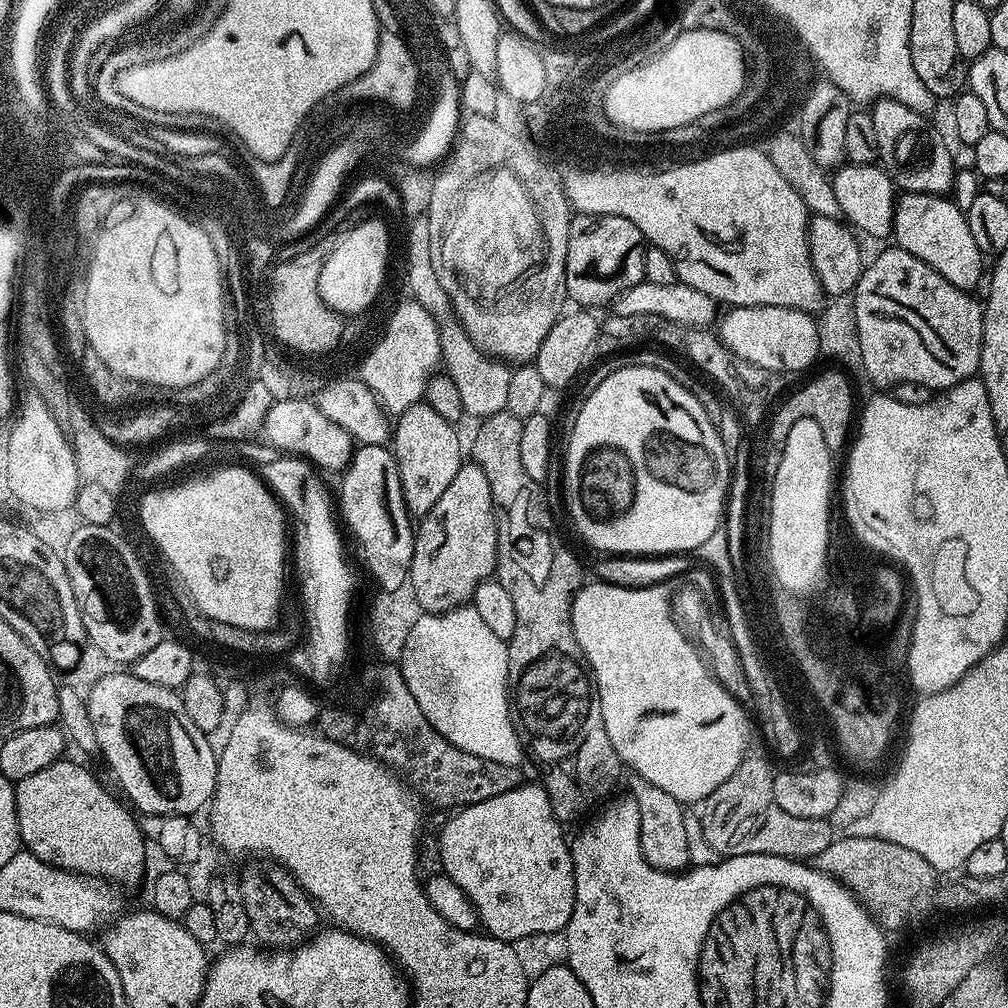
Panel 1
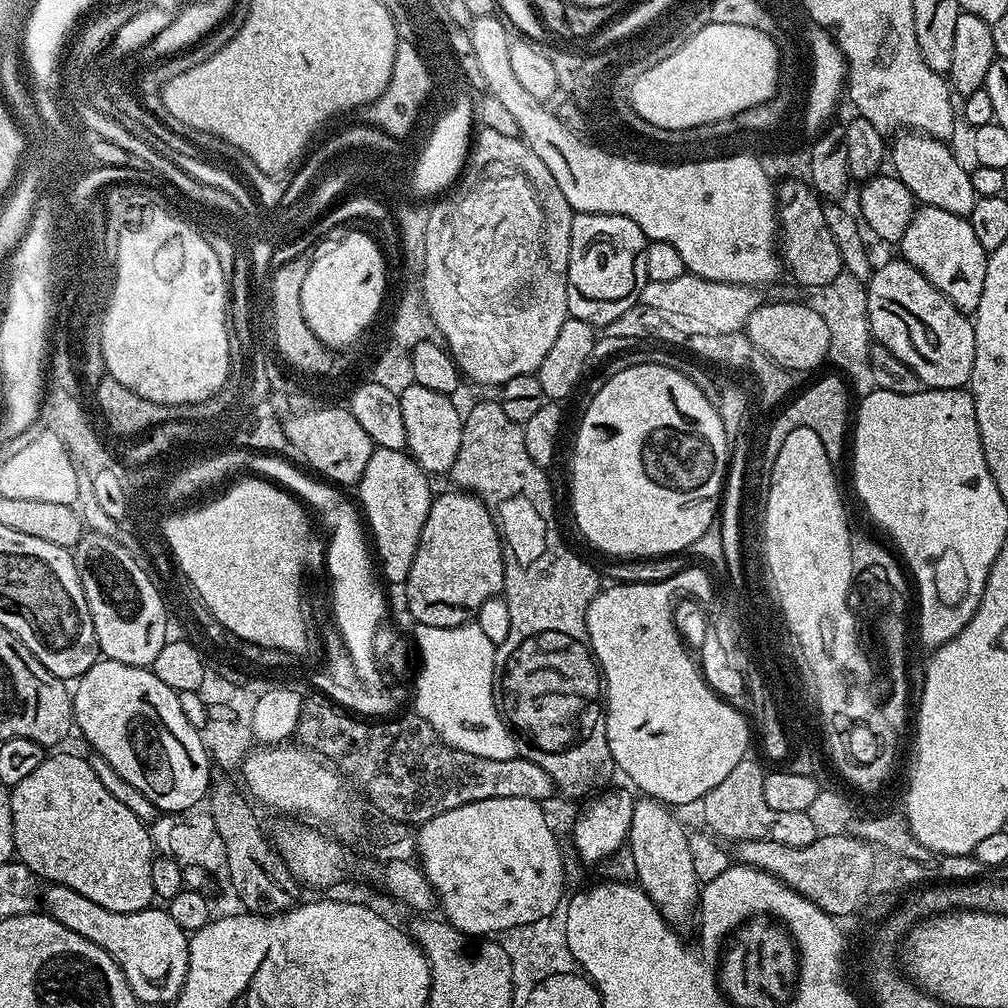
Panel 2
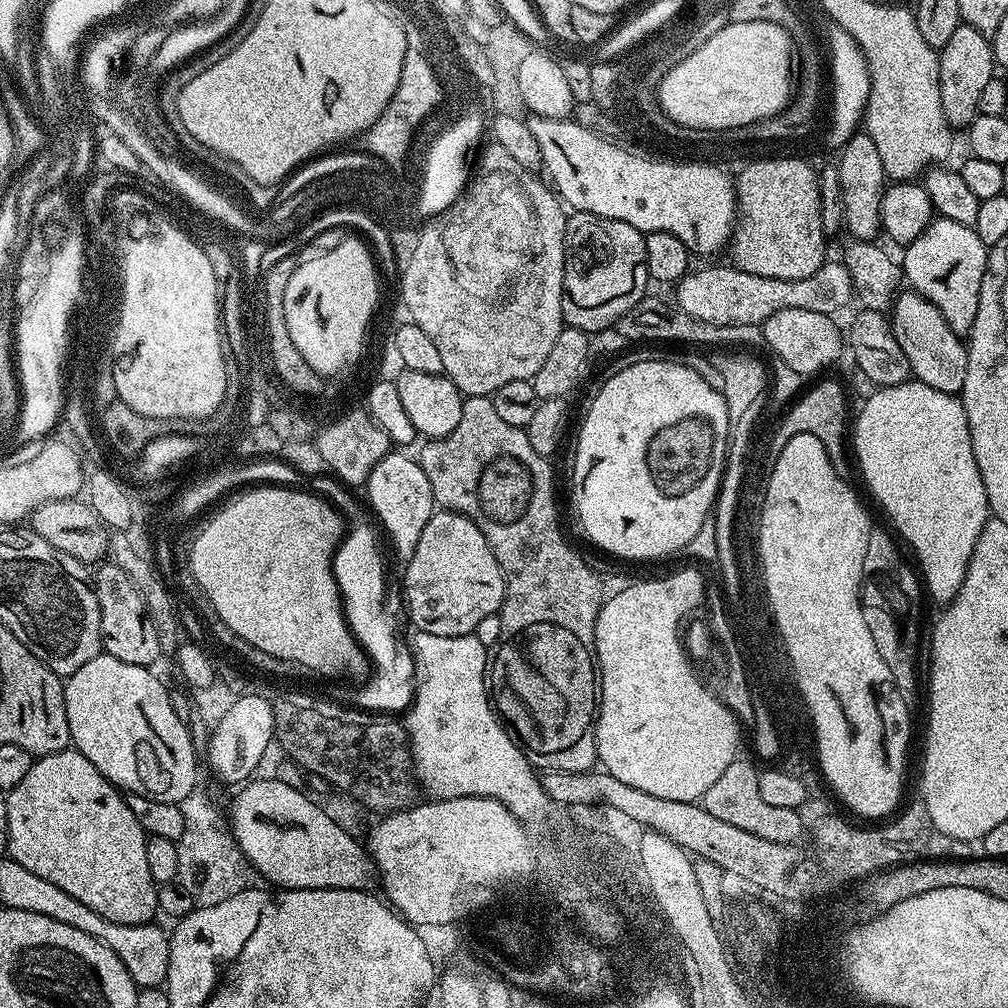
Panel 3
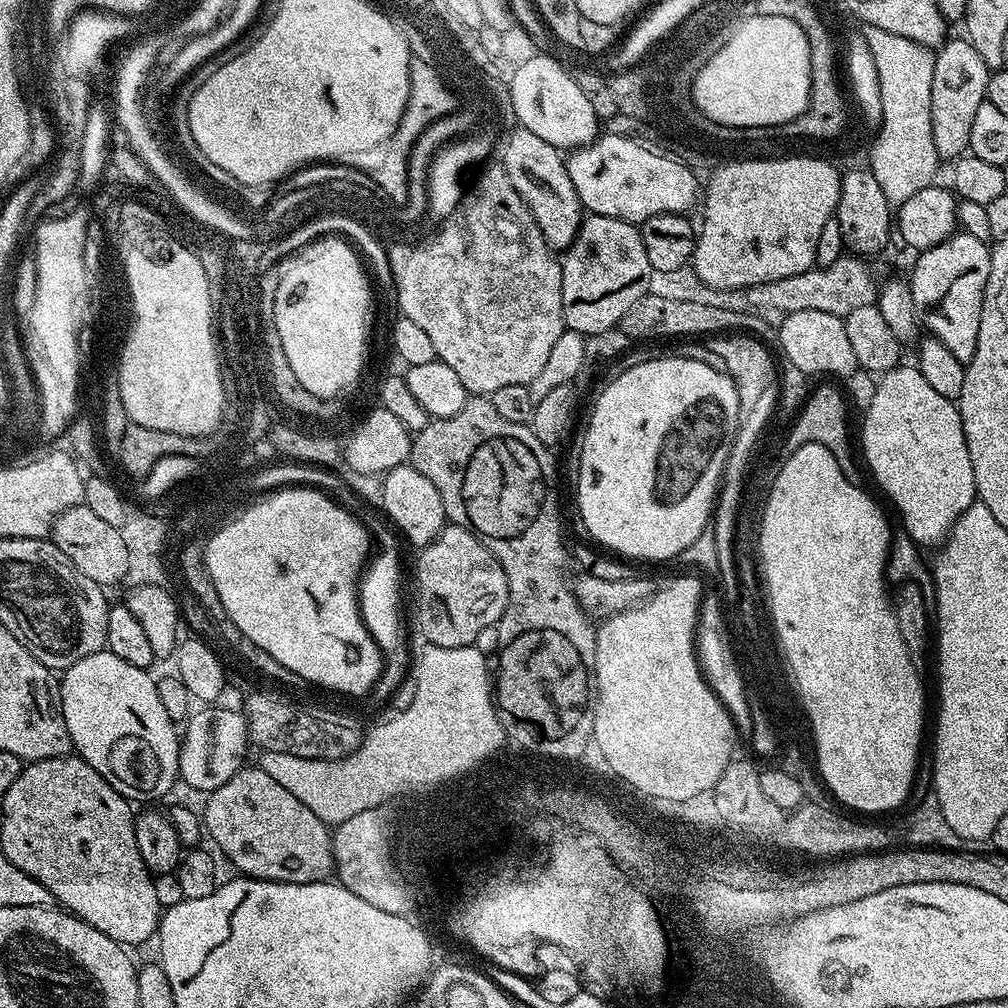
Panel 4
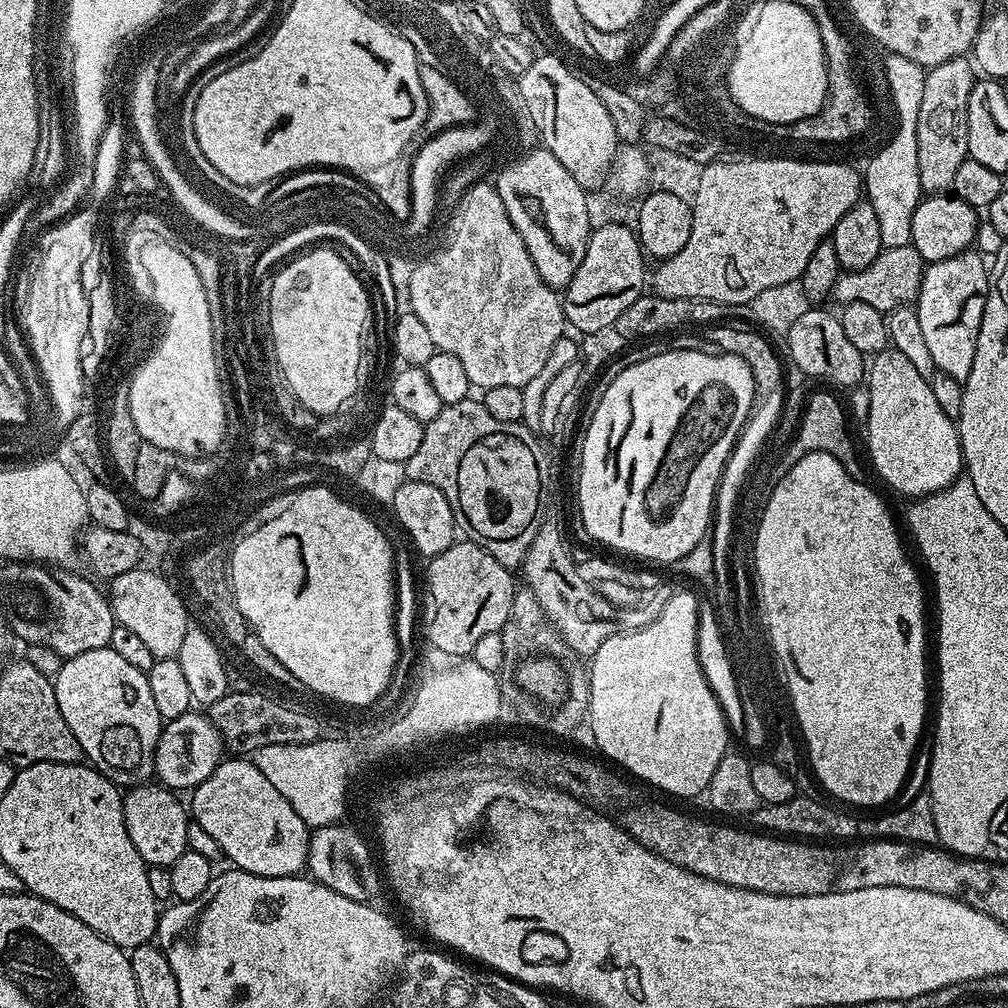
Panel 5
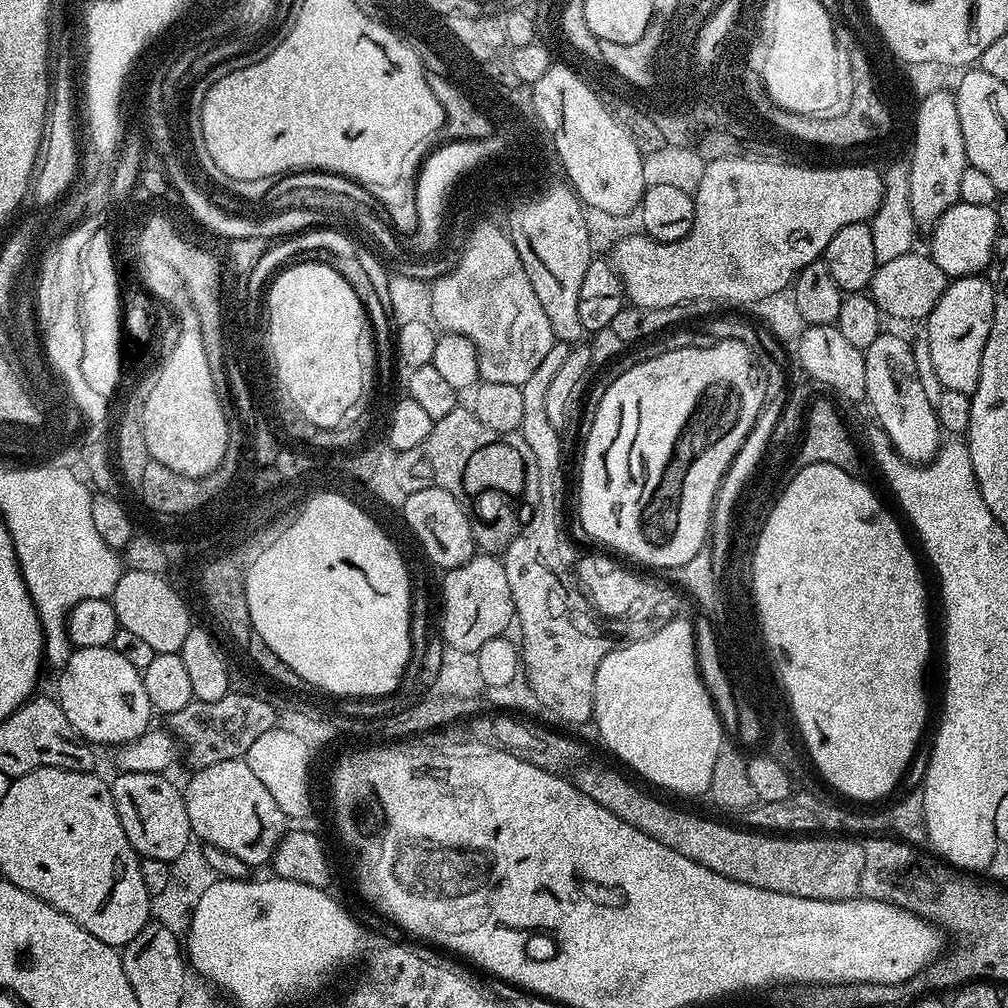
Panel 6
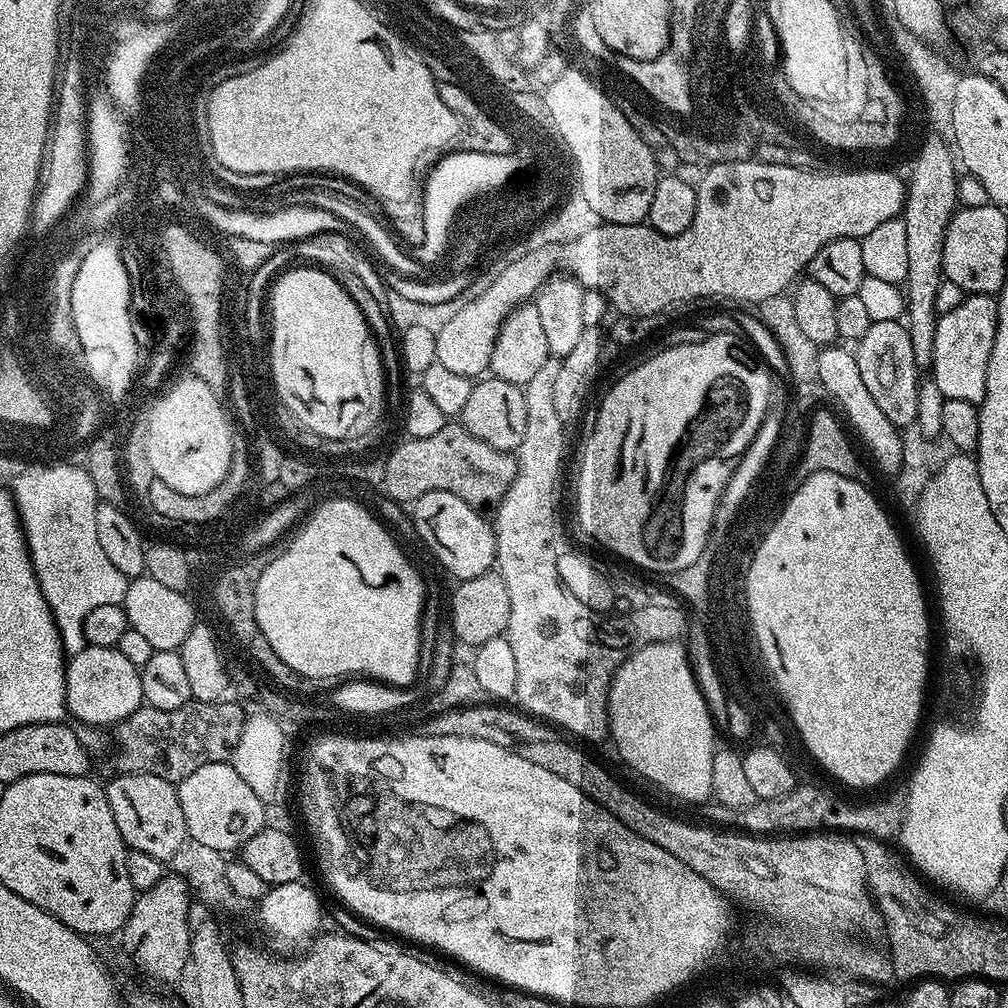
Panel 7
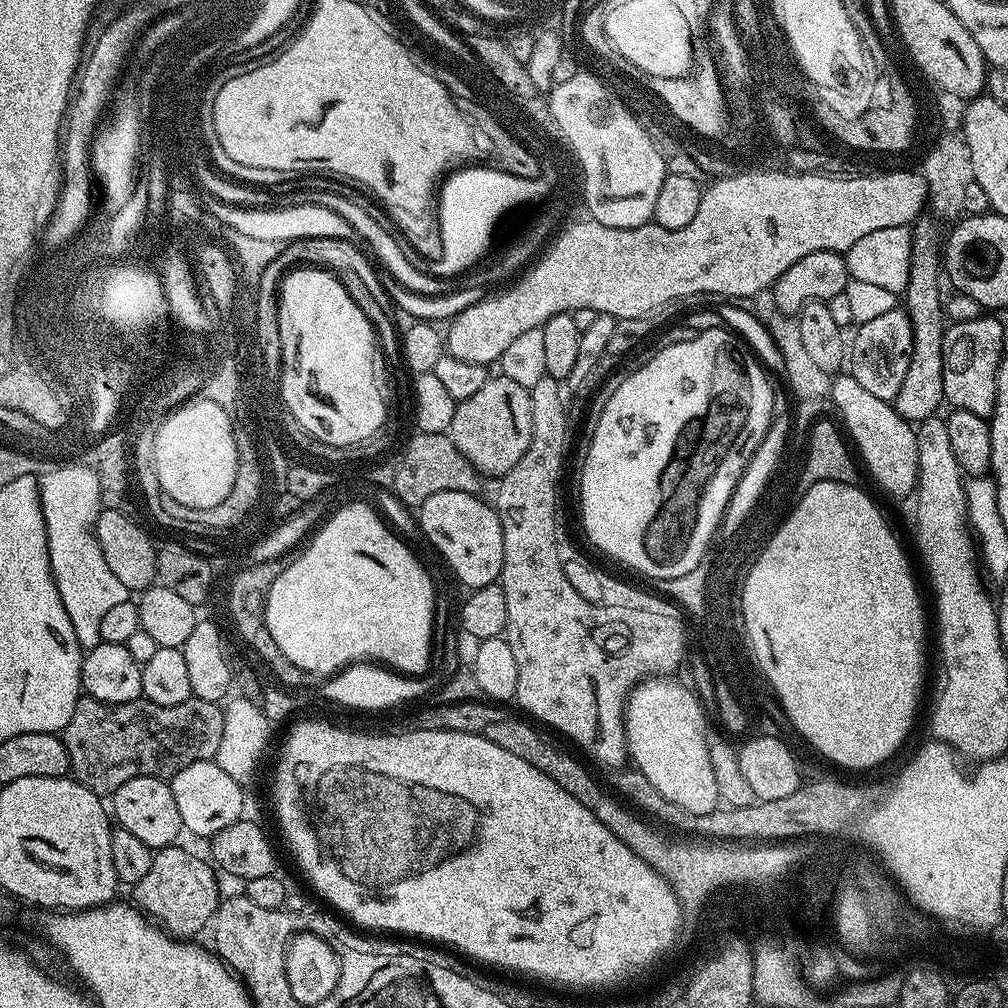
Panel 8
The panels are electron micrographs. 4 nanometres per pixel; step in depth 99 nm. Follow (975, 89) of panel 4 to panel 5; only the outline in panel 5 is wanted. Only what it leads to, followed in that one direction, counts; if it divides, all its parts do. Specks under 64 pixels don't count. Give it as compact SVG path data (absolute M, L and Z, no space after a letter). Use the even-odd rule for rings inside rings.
M967 59L942 62L927 69L922 86L922 106L918 106L918 178L924 194L944 194L954 182L958 166L968 154L968 107L970 90L978 79Z

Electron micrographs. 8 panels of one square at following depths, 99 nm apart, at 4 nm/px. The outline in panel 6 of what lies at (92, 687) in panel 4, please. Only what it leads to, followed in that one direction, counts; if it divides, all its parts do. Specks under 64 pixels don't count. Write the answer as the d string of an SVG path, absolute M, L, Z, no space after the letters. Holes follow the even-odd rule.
M110 646L106 648L76 648L70 662L66 662L66 666L59 676L58 703L60 709L66 714L66 718L70 718L70 726L74 726L74 730L78 730L89 744L93 746L129 744L132 740L137 740L143 732L149 731L154 713L150 706L150 697L146 694L141 669L130 666L130 662L126 662L126 658L122 658L122 654L115 652Z

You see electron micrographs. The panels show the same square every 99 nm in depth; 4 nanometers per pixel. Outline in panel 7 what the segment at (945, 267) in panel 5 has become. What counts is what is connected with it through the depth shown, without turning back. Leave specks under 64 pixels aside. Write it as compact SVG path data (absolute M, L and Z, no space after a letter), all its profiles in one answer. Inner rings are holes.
M968 294L954 310L939 313L934 330L930 378L945 400L979 406L986 398L986 366L996 337L996 302L992 294Z

